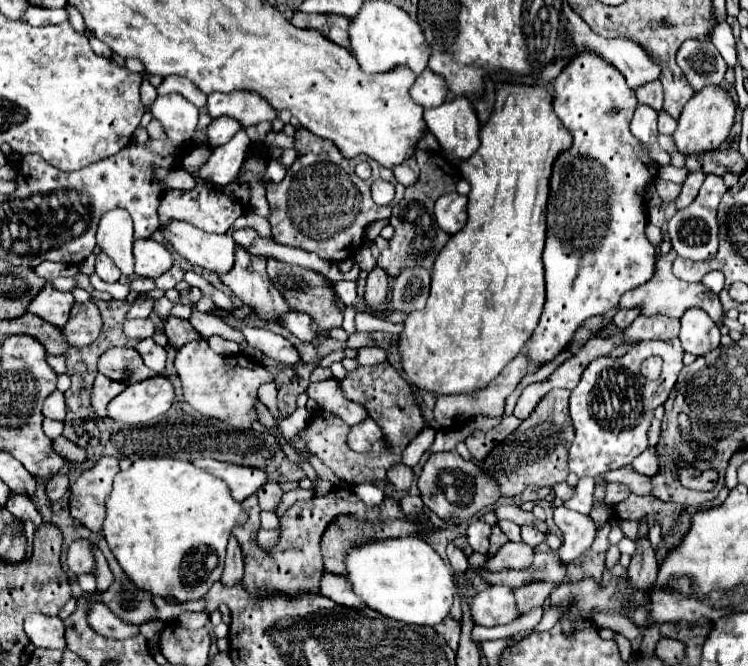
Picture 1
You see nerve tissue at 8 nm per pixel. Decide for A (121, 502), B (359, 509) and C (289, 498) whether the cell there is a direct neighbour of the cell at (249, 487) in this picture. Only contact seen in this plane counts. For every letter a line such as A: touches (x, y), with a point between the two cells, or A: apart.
A: touches (220, 478)
B: touches (248, 497)
C: apart

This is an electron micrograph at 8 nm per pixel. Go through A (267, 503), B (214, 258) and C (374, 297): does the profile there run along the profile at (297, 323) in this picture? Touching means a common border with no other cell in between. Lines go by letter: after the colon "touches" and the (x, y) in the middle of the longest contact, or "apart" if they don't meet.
A: apart
B: apart
C: apart

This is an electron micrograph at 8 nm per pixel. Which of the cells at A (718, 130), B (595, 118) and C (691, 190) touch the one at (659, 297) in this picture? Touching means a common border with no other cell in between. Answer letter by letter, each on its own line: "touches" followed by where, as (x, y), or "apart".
A: apart
B: touches (639, 286)
C: apart

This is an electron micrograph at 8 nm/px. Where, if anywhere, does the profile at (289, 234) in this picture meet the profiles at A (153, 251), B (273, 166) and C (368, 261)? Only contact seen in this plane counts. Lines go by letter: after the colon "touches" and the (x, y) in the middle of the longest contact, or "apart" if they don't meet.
A: apart
B: touches (281, 180)
C: touches (357, 247)

